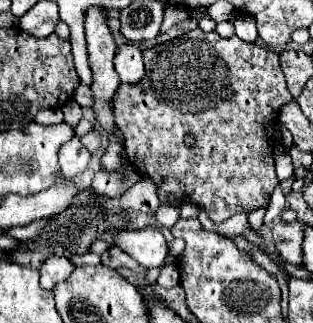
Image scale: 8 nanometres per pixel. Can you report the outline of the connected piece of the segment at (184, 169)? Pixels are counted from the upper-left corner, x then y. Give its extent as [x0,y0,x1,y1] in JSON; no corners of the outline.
[113,29,291,223]

